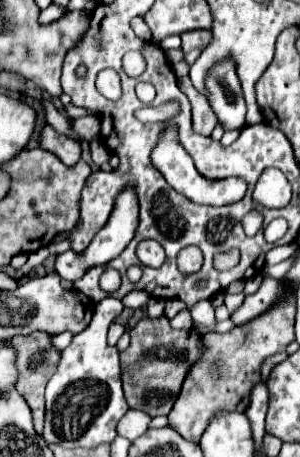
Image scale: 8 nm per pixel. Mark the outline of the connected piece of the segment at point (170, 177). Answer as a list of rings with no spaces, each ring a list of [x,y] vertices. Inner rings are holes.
[[[171,121],[164,123],[164,126],[163,137],[161,137],[159,145],[153,151],[151,161],[163,173],[163,177],[167,179],[167,183],[173,185],[173,189],[177,193],[185,195],[189,201],[195,201],[197,205],[213,205],[213,207],[229,205],[233,201],[243,199],[243,195],[247,191],[247,183],[243,179],[231,177],[231,179],[212,180],[200,175],[193,164],[192,158],[178,141],[177,127]]]

